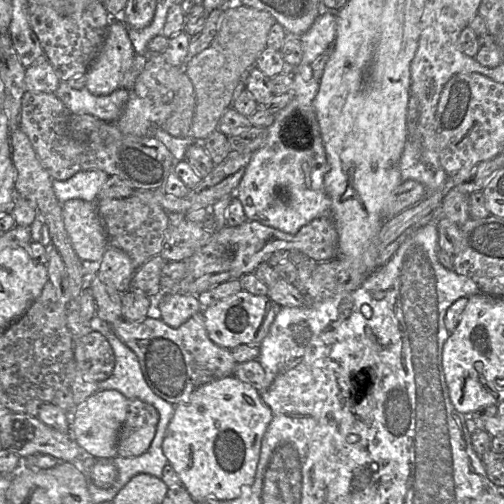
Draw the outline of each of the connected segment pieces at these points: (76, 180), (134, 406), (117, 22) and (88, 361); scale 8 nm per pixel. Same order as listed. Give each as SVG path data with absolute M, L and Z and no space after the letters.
M101 170L80 171L67 180L53 179L53 189L60 204L70 199L96 203L99 190L108 178Z
M130 400L127 417L118 436L118 455L137 457L148 450L156 434L159 412L151 404Z
M122 17L113 18L104 44L87 72L87 89L94 95L106 96L122 87L125 73L130 69L135 50Z
M89 331L74 342L76 368L86 381L100 383L109 378L115 367L115 354L107 338Z

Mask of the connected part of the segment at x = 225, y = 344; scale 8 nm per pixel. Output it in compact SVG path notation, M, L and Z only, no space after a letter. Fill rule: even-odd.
M243 289L207 308L203 308L208 336L218 346L229 350L241 344L260 345L269 332L278 308L280 306L268 296L254 295Z

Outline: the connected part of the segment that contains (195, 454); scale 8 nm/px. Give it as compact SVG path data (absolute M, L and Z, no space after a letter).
M234 375L227 376L198 387L186 401L176 405L162 444L163 452L195 502L204 497L233 500L254 482L262 439L271 421L272 411L260 392Z

